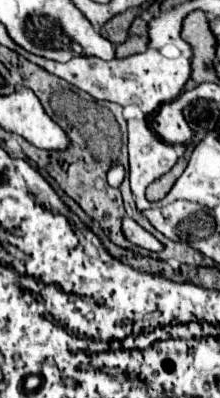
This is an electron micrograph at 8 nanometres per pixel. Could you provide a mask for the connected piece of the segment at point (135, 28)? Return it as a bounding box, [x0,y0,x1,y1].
[116,16,146,58]

